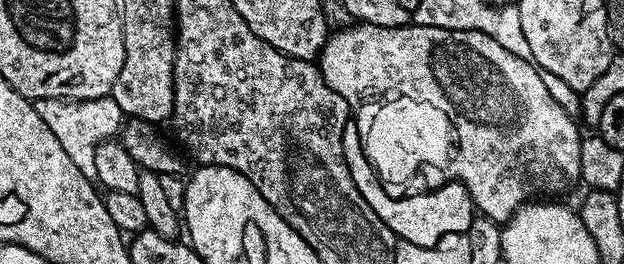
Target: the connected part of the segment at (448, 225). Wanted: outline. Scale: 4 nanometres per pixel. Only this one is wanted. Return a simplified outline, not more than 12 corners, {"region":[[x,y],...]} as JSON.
{"region":[[344,128],[348,170],[397,238],[422,247],[447,233],[468,232],[474,206],[464,185],[443,189],[436,213],[384,198]]}

